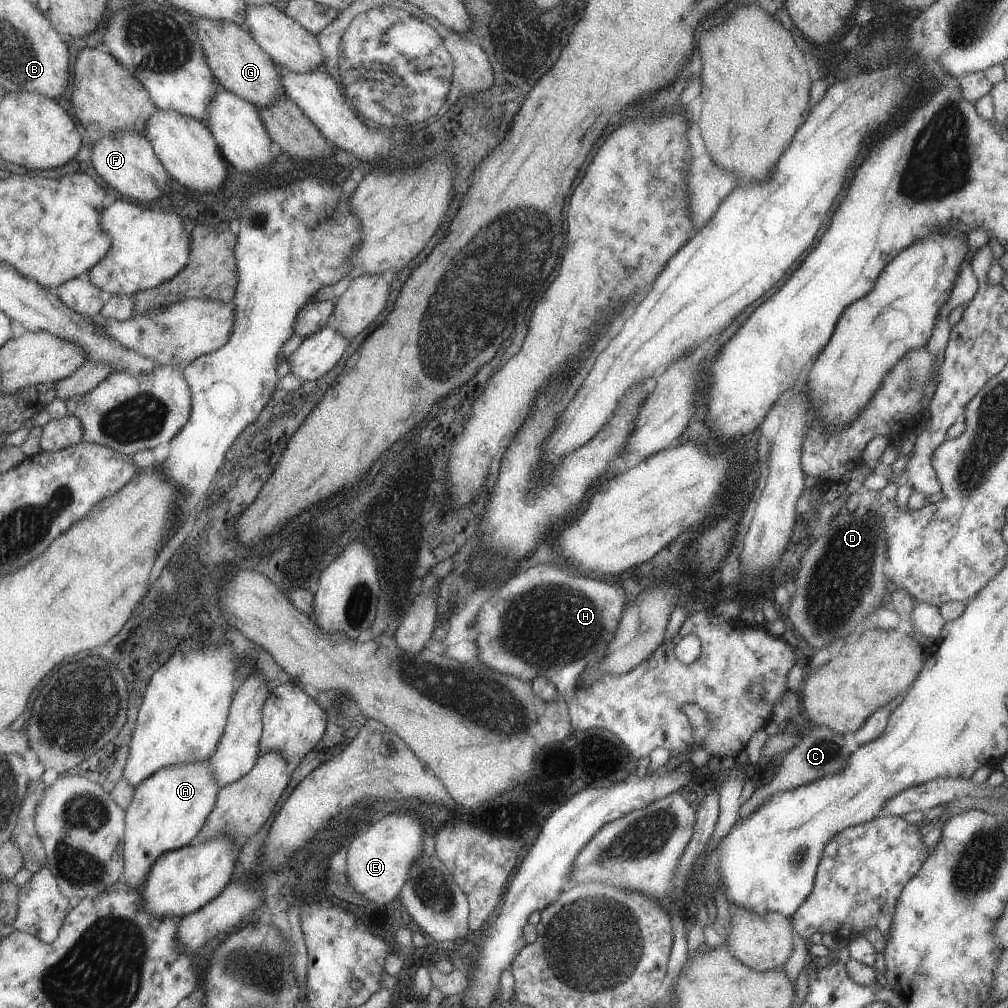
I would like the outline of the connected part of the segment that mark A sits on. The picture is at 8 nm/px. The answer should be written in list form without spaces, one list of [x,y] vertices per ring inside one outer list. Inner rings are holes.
[[[208,758],[158,768],[136,784],[132,800],[124,808],[122,874],[127,886],[140,888],[147,871],[160,854],[192,842],[211,812],[219,789]]]

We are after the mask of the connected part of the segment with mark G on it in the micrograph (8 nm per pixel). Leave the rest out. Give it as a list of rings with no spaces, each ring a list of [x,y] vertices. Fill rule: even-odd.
[[[193,17],[195,18],[194,31],[216,82],[235,96],[255,105],[257,109],[271,105],[283,92],[279,67],[260,48],[247,29],[227,21]]]

